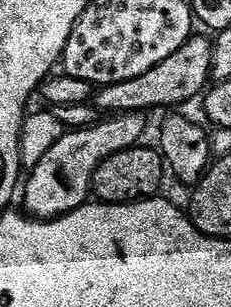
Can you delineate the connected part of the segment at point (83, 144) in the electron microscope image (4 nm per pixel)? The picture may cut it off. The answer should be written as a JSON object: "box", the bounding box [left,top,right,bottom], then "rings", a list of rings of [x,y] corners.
{"box":[23,113,145,221],"rings":[[[141,113],[113,115],[108,119],[98,120],[96,125],[86,129],[65,131],[55,147],[28,170],[23,181],[24,212],[38,221],[53,221],[81,208],[90,200],[93,176],[97,168],[111,155],[133,148],[144,138],[141,137],[145,133],[143,118]]]}

